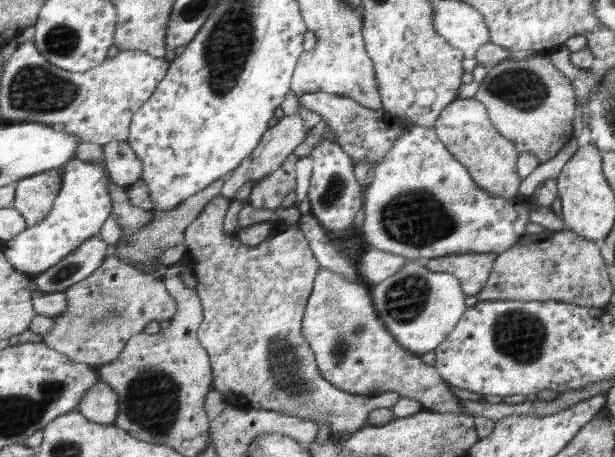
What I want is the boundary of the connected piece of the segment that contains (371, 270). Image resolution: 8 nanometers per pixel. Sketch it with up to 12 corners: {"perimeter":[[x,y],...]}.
{"perimeter":[[367,247],[356,265],[373,286],[403,269],[395,252]]}

